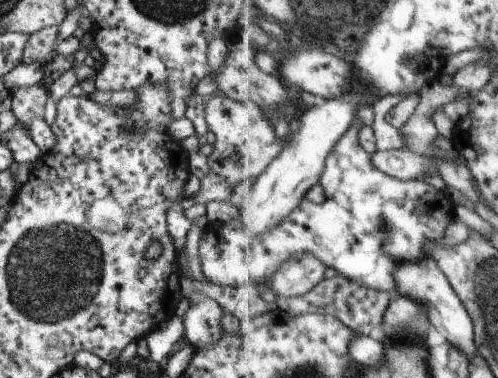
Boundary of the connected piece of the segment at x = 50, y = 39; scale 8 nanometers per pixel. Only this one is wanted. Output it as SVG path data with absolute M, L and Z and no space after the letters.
M47 27L30 34L22 50L20 64L38 62L43 67L47 65L51 61L51 53L54 45L56 45L56 37L58 37L58 27Z

